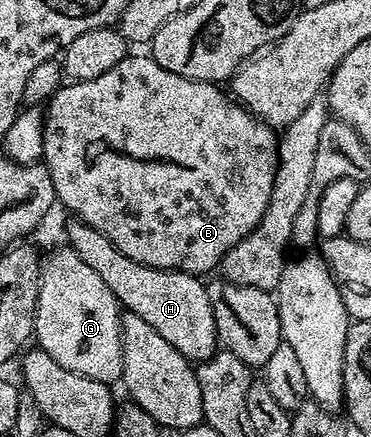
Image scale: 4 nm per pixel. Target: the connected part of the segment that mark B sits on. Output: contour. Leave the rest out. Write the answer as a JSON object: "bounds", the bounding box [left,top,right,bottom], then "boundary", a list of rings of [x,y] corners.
{"bounds":[43,53,279,277],"boundary":[[[130,53],[126,59],[119,61],[119,65],[112,66],[107,69],[107,73],[102,73],[91,81],[69,81],[60,86],[47,100],[44,108],[43,133],[43,162],[51,173],[57,203],[73,211],[69,213],[91,225],[93,229],[99,229],[99,233],[103,233],[103,237],[107,237],[107,241],[111,241],[111,245],[115,245],[121,253],[127,253],[127,257],[145,263],[148,267],[160,271],[185,271],[188,275],[198,277],[204,276],[204,271],[209,271],[212,267],[213,270],[220,268],[221,258],[259,225],[269,204],[279,162],[278,132],[251,114],[246,107],[242,107],[236,98],[228,94],[225,96],[221,90],[218,84],[179,77],[179,73],[163,69],[163,65],[156,63],[149,53]]]}

